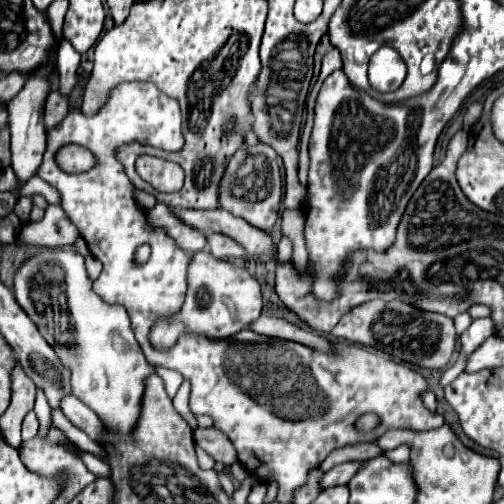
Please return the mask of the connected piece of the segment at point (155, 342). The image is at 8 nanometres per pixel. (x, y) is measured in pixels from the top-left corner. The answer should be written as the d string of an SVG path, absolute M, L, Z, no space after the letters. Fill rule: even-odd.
M200 250L188 264L188 290L180 314L170 322L160 322L150 332L150 342L156 348L170 348L180 334L192 332L208 338L230 338L236 332L248 328L260 316L262 294L260 284L248 274L246 268L238 268L228 260L212 258L212 254Z

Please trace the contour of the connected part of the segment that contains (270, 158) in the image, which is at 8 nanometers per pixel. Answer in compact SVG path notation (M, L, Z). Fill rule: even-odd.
M268 144L238 150L220 184L220 206L236 216L242 216L248 224L270 230L278 220L278 208L282 200L282 176L278 166L278 154Z

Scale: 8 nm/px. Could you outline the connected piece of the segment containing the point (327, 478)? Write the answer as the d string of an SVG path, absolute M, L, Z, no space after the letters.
M346 462L340 466L334 466L330 472L324 472L320 478L320 488L330 488L330 486L338 486L338 484L348 484L348 478L352 478L356 474L356 470L360 468L360 462Z

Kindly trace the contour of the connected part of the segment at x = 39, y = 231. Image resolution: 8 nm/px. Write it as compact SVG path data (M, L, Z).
M48 204L44 218L40 222L24 224L16 238L20 244L36 244L44 248L66 248L78 238L78 230L68 220L68 216L60 206Z

